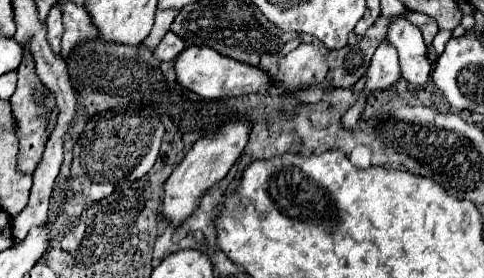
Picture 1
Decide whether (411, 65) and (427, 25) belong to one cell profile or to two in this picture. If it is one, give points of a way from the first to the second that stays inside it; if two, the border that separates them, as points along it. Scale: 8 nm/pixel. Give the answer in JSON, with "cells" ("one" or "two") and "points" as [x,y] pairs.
{"cells":"two","points":[[405,16],[407,20],[410,20],[414,25],[416,25],[416,27],[420,28],[424,43],[427,47],[427,55]]}

